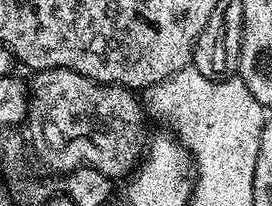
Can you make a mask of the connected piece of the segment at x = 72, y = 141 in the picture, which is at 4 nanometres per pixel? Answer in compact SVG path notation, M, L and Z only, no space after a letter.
M48 68L45 70L38 70L33 73L34 81L31 79L29 81L28 87L30 89L30 111L29 115L34 116L34 124L38 127L38 136L42 139L42 145L39 146L38 152L42 155L42 160L51 168L54 172L60 172L60 174L67 174L73 171L74 168L78 168L82 165L88 167L94 167L96 170L100 170L104 175L111 178L117 178L117 176L122 176L121 178L127 177L130 173L133 173L136 168L138 168L140 161L144 156L144 141L147 139L146 136L146 124L142 121L142 108L144 112L144 104L141 99L138 100L133 91L128 88L122 87L120 84L101 84L95 80L89 80L86 76L81 76L76 74L72 70L67 68Z

